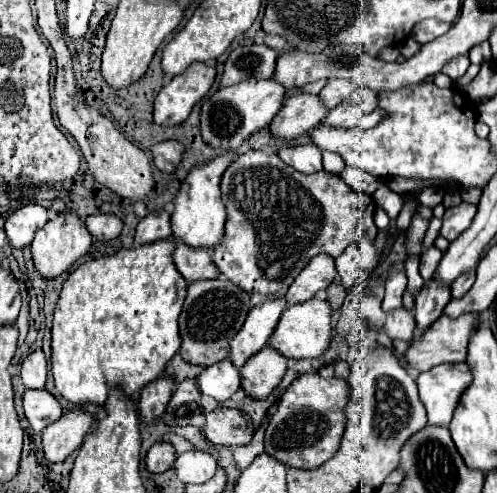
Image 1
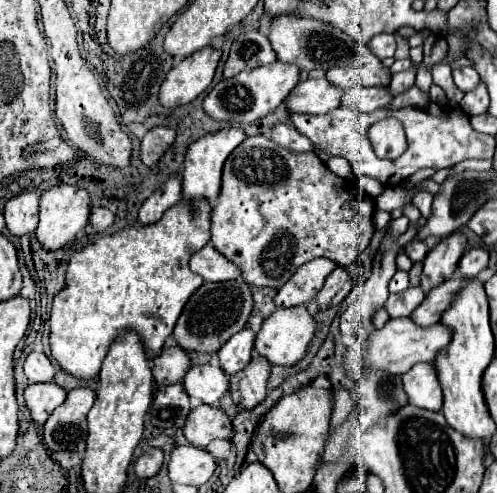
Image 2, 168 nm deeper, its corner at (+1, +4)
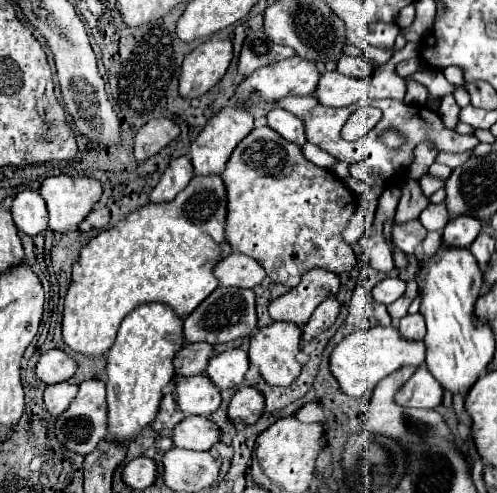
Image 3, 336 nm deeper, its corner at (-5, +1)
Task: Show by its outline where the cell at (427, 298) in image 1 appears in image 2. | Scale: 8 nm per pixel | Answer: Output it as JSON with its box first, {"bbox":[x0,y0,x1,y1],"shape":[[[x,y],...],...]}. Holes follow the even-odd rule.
{"bbox":[420,232,466,292],"shape":[[[452,232],[448,234],[448,238],[442,238],[424,258],[424,272],[420,286],[428,292],[430,288],[452,278],[464,250],[466,250],[464,232]]]}

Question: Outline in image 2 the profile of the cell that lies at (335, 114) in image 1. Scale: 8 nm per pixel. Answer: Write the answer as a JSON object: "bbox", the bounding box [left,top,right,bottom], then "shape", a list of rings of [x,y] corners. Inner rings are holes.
{"bbox":[342,86,392,112],"shape":[[[354,86],[342,96],[342,106],[348,106],[358,112],[372,112],[376,108],[384,108],[392,102],[392,94],[384,86]]]}

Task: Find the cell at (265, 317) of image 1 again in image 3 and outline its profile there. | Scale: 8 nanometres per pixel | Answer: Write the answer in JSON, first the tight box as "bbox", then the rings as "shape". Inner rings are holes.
{"bbox":[206,349,250,389],"shape":[[[228,349],[210,359],[206,375],[220,389],[228,389],[228,387],[242,385],[248,367],[250,367],[250,361],[244,349]]]}

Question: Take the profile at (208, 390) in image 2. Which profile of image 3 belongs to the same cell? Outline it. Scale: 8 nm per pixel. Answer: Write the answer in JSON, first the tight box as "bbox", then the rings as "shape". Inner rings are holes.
{"bbox":[176,375,222,417],"shape":[[[208,375],[182,377],[176,385],[176,403],[184,415],[210,417],[222,403],[220,389],[210,381]]]}

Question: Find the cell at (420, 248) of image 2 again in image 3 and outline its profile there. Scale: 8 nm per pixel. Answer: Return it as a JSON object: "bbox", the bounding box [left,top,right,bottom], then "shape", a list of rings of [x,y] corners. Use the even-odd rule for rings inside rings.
{"bbox":[392,221,428,255],"shape":[[[410,221],[406,225],[394,225],[392,227],[392,237],[394,243],[406,253],[406,255],[414,255],[418,253],[418,247],[422,245],[422,241],[426,239],[428,231],[418,223],[418,221]]]}

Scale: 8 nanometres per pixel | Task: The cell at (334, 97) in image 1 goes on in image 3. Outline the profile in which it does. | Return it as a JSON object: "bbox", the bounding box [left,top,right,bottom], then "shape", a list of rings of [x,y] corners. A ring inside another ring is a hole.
{"bbox":[336,57,372,79],"shape":[[[342,57],[336,69],[346,77],[356,77],[356,79],[368,79],[372,75],[372,67],[364,57]]]}

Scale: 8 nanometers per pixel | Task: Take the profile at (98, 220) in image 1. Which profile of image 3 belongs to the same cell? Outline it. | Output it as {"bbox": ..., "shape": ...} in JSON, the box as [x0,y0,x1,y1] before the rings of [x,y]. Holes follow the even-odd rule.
{"bbox":[80,205,110,233],"shape":[[[100,205],[100,207],[96,207],[96,209],[86,217],[86,221],[82,221],[80,231],[88,233],[90,227],[92,227],[92,229],[104,229],[108,223],[110,223],[110,211],[108,211],[104,205]]]}

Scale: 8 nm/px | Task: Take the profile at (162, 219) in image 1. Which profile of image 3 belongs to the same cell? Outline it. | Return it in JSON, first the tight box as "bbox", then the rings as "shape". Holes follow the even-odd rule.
{"bbox":[150,157,194,203],"shape":[[[178,157],[174,159],[168,169],[164,171],[160,183],[152,189],[150,193],[150,201],[152,203],[168,203],[172,201],[180,191],[186,189],[186,185],[190,183],[190,179],[194,177],[192,165],[188,157]]]}

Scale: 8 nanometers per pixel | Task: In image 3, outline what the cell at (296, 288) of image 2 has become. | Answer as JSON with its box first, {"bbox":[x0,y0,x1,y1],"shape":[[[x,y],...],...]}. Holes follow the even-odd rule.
{"bbox":[270,267,340,325],"shape":[[[318,267],[308,269],[306,275],[302,275],[300,285],[292,287],[288,293],[270,303],[270,317],[274,321],[294,321],[296,325],[304,325],[324,297],[336,295],[338,289],[340,279],[336,273]]]}

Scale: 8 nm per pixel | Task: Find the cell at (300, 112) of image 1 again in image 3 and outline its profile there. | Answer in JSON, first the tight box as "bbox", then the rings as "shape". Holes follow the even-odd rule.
{"bbox":[314,71,368,107],"shape":[[[332,71],[320,77],[314,95],[318,103],[324,107],[348,107],[352,103],[366,99],[366,91],[368,91],[368,81],[342,77],[338,71]]]}

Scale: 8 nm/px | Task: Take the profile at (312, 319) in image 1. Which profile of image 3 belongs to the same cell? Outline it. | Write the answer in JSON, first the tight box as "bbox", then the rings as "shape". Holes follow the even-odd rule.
{"bbox":[248,321,302,385],"shape":[[[274,321],[272,325],[258,329],[252,335],[248,359],[252,365],[256,365],[260,369],[262,377],[270,385],[290,385],[300,375],[300,369],[302,369],[302,365],[296,359],[296,355],[300,351],[302,351],[302,327],[294,325],[290,321]]]}

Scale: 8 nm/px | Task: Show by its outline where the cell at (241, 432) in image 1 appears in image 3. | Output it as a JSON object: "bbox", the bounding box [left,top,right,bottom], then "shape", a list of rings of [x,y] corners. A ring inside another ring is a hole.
{"bbox":[172,415,222,451],"shape":[[[190,415],[174,427],[172,441],[184,449],[210,451],[210,447],[222,441],[222,429],[208,417]]]}

